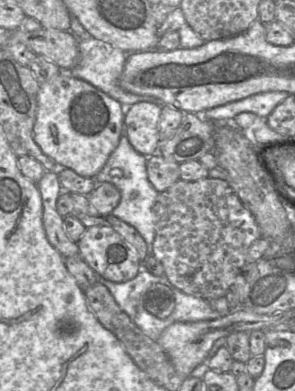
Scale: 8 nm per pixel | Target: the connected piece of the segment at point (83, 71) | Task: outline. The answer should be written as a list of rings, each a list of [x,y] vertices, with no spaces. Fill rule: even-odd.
[[[93,37],[90,39],[79,39],[78,48],[78,63],[71,71],[65,72],[70,72],[72,76],[90,83],[125,107],[129,107],[134,103],[144,101],[152,102],[160,106],[164,104],[163,101],[159,98],[150,95],[137,95],[130,93],[120,87],[119,77],[124,69],[128,54],[130,53],[125,53],[122,50]]]

